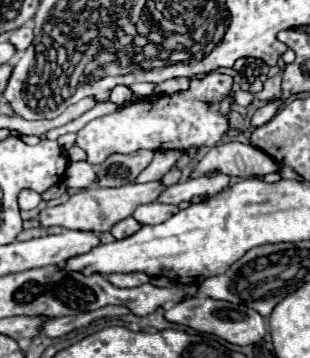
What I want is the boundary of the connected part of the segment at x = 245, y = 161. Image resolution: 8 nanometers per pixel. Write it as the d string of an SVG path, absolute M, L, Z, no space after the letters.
M229 141L225 145L215 145L189 173L189 179L199 175L219 171L229 177L263 177L275 173L279 167L271 157L253 145L243 145L239 141Z

